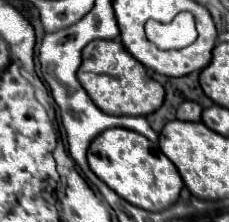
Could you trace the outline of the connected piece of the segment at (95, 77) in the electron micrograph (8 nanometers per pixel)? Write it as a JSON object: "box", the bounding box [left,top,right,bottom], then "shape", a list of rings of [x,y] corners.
{"box":[78,40,164,116],"shape":[[[94,40],[82,50],[78,80],[92,102],[112,116],[148,116],[164,102],[164,88],[146,74],[146,68],[124,50],[118,40]]]}

